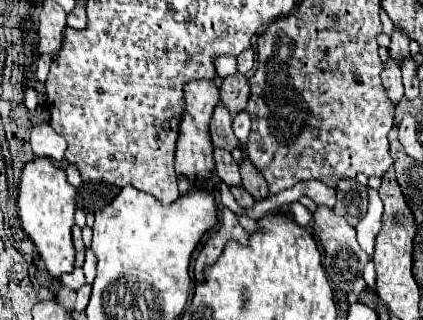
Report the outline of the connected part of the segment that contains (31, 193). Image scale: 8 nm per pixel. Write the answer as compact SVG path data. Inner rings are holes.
M35 158L25 164L19 184L19 220L27 236L37 246L39 254L45 258L45 266L51 276L61 276L63 272L73 270L73 240L71 240L71 228L75 224L73 212L75 212L75 194L77 190L67 182L67 172L59 166L55 166L51 160Z

